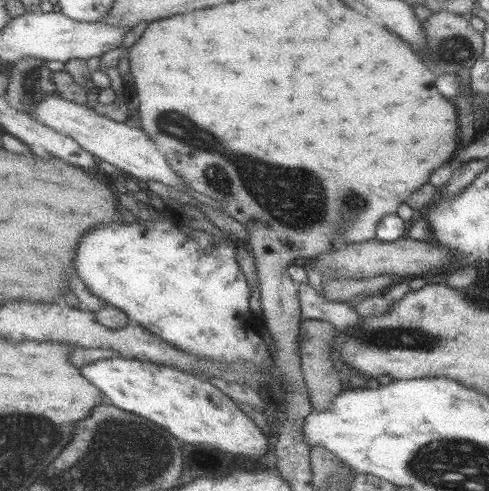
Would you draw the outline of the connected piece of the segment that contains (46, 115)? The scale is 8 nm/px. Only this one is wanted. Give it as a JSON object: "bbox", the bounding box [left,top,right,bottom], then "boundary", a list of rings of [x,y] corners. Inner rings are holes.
{"bbox":[30,95,184,191],"boundary":[[[51,95],[30,106],[32,116],[39,122],[70,136],[79,147],[98,160],[104,160],[115,166],[122,174],[132,175],[139,182],[155,180],[182,191],[184,182],[171,170],[164,155],[154,142],[139,128],[129,122],[118,123],[110,118],[95,113],[85,105]]]}

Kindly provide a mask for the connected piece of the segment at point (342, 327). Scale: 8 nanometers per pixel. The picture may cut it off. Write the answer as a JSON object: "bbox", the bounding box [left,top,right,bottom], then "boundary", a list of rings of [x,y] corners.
{"bbox":[297,283,361,333],"boundary":[[[307,283],[297,285],[300,316],[303,319],[317,319],[328,322],[337,331],[349,333],[356,330],[361,317],[344,301],[329,302]]]}

